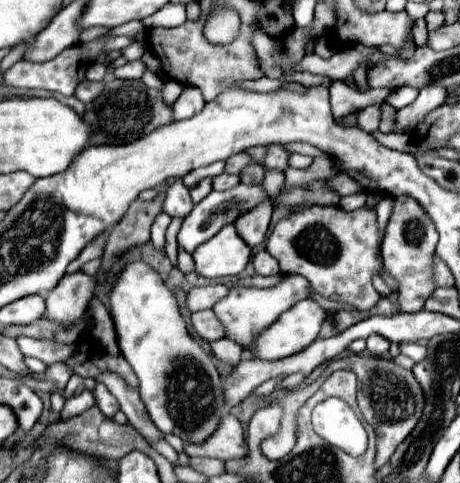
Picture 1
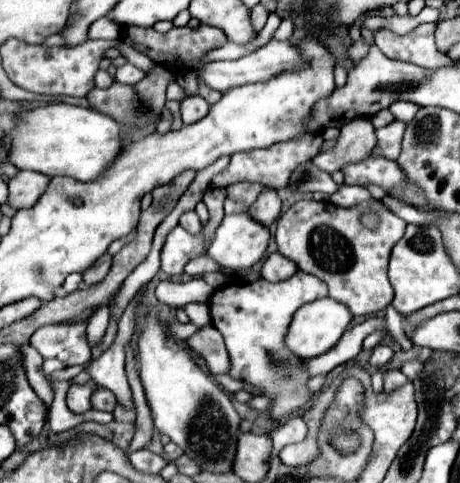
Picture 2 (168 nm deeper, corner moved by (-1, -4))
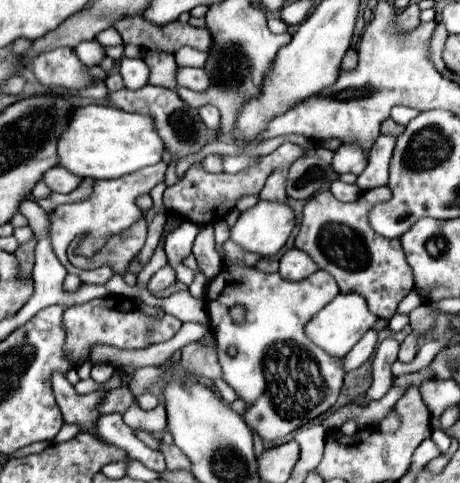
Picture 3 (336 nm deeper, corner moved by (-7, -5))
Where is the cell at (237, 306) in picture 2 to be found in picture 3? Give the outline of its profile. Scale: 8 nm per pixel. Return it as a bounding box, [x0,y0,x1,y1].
[205,266,345,442]

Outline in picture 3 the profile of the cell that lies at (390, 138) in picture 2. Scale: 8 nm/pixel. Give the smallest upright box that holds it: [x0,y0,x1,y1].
[357,134,395,192]

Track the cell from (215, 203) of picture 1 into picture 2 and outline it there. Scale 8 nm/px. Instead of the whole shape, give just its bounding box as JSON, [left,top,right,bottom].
[161,225,203,277]

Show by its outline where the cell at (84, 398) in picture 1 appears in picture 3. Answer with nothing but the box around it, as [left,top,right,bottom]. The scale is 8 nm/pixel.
[97,388,135,414]

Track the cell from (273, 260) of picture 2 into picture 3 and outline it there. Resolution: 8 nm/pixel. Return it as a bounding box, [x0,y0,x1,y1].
[279,248,319,280]

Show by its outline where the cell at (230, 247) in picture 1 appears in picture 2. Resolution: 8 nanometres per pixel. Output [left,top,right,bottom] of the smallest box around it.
[209,211,271,273]

